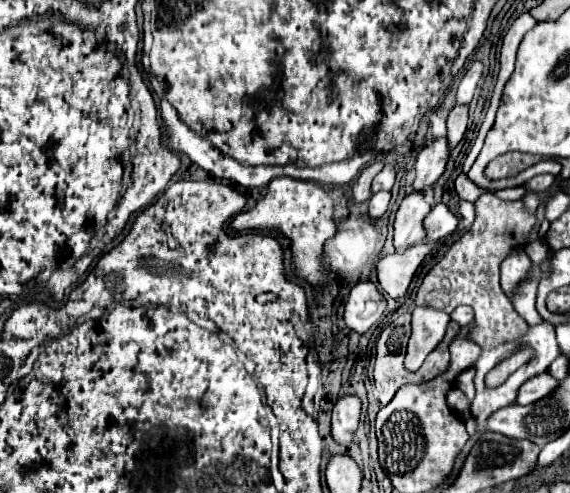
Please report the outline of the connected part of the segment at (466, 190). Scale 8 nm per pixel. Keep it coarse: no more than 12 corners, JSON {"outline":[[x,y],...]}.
{"outline":[[464,173],[454,189],[460,199],[474,203],[489,192],[475,185]]}

